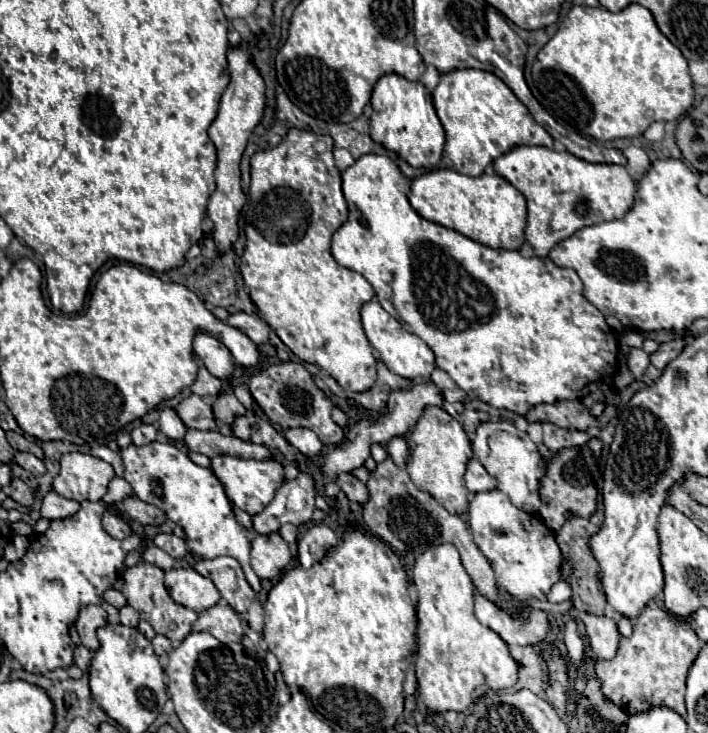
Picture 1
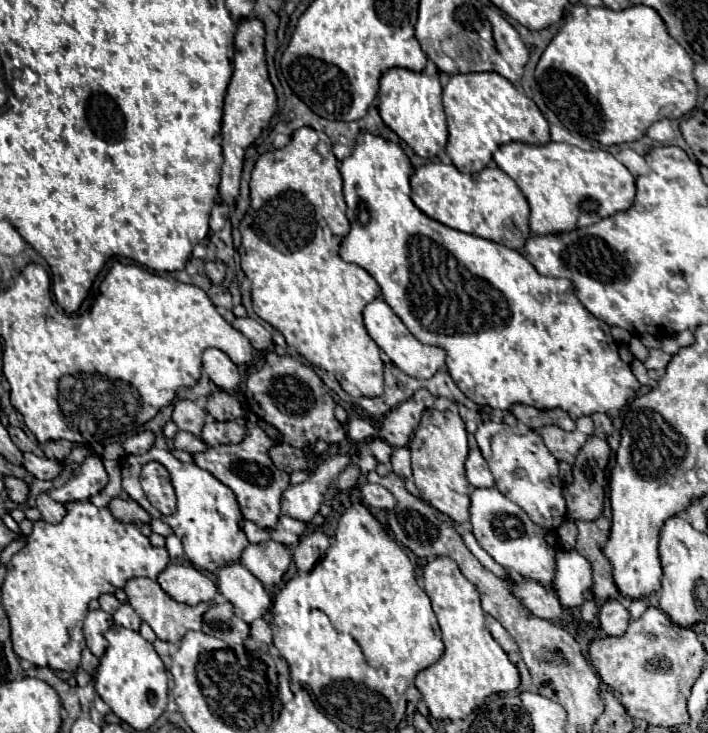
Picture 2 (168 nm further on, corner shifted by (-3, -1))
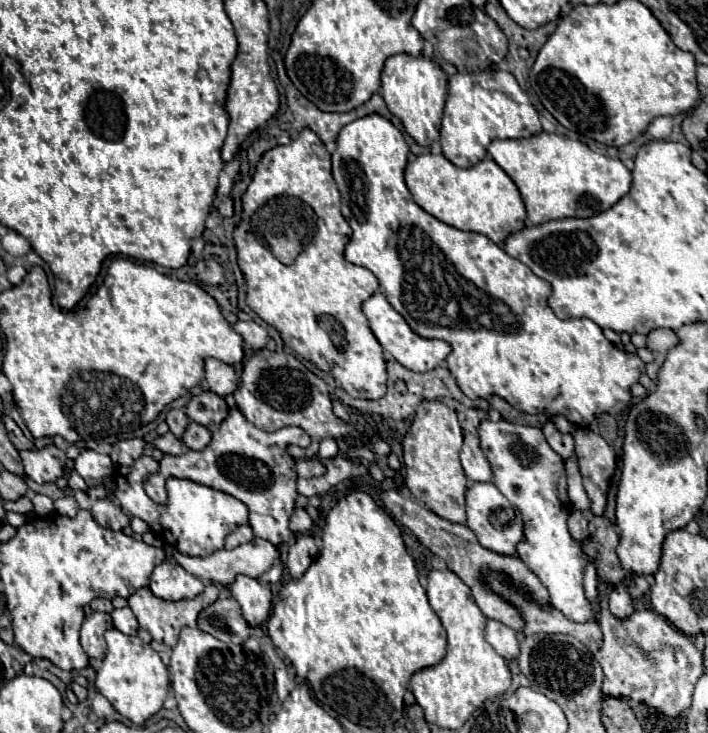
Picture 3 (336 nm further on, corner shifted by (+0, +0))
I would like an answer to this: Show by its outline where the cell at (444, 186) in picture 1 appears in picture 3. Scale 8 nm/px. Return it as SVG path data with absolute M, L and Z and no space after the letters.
M423 153L405 167L405 183L415 203L435 219L461 231L481 233L497 245L501 245L515 229L521 229L527 219L519 189L491 157L469 169L459 169L443 155Z

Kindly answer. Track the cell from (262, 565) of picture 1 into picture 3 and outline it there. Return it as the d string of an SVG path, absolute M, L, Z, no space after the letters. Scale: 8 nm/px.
M255 537L253 541L249 541L245 545L235 547L231 551L219 549L209 557L187 557L187 555L181 555L175 547L167 547L167 545L163 545L163 549L165 549L165 553L169 557L173 557L191 575L197 575L203 581L217 581L217 583L221 583L225 587L229 587L235 581L237 575L253 577L259 583L277 583L281 579L281 575L283 575L283 563L281 563L279 551L275 549L275 545L271 545L269 541L263 541L259 537Z

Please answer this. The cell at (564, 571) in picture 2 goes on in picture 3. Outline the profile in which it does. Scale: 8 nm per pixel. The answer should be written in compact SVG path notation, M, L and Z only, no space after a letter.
M481 421L479 439L483 453L493 469L497 489L519 507L523 517L523 541L517 545L517 555L541 579L549 591L551 607L559 609L569 621L587 623L595 619L589 599L583 591L583 573L587 555L579 541L567 529L571 503L567 497L565 461L549 447L545 435L537 427L509 421Z

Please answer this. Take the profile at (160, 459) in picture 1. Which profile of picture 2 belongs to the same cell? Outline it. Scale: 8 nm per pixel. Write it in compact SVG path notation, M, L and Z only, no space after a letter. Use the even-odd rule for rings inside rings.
M152 446L142 456L126 456L122 460L122 486L130 494L132 500L136 500L144 510L152 514L152 518L160 518L162 522L170 524L174 534L182 540L184 552L194 568L202 566L226 566L230 562L238 562L244 548L250 544L244 530L242 530L242 514L236 502L234 492L224 486L218 478L214 478L208 470L198 468L196 464L182 464L170 450L160 450ZM148 462L160 462L172 476L172 486L178 496L178 508L174 514L164 516L160 514L146 498L142 486L140 486L140 470Z

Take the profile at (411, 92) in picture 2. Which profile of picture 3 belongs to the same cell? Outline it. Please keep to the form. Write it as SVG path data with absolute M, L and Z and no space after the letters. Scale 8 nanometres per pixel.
M399 53L385 61L385 69L381 75L383 99L389 111L401 119L405 131L421 147L429 147L439 137L441 115L447 97L447 79L447 73L433 59L425 59L423 55L413 57L407 53Z

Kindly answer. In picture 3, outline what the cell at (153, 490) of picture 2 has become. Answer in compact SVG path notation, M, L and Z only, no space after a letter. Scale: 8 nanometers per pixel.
M231 409L227 419L213 431L211 443L203 451L187 451L177 457L163 457L159 461L159 471L145 481L145 491L155 503L163 503L165 481L169 477L189 479L199 485L223 491L243 501L249 509L249 525L253 533L273 545L287 543L291 539L289 517L295 509L297 499L297 473L293 471L295 459L287 453L293 441L309 441L307 433L299 427L283 427L279 431L267 433L251 425L239 409Z

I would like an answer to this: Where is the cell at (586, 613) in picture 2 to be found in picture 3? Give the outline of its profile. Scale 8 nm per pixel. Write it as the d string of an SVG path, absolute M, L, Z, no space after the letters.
M589 559L589 565L585 569L585 593L589 601L597 599L597 573L595 573L595 561Z

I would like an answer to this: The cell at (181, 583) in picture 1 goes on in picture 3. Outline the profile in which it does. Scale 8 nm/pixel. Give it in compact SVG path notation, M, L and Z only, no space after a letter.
M163 561L153 569L149 579L149 589L159 599L179 601L197 597L205 589L205 585L201 583L201 579L187 573L181 565Z

